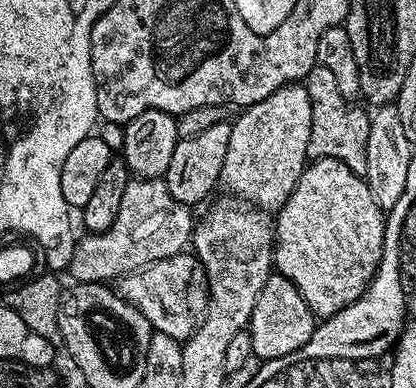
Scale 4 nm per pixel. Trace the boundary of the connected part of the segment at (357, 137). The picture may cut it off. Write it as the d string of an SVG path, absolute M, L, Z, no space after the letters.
M314 66L307 73L305 85L309 92L309 104L313 112L313 120L309 128L308 159L332 158L341 160L355 174L365 175L367 163L367 145L369 144L369 124L371 114L363 111L354 101L341 96L337 88L336 77L329 68Z

